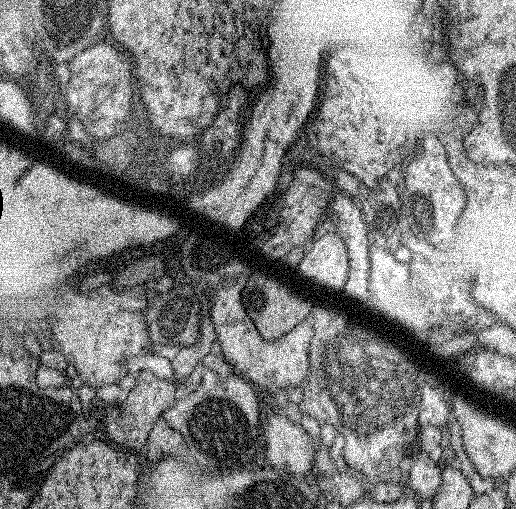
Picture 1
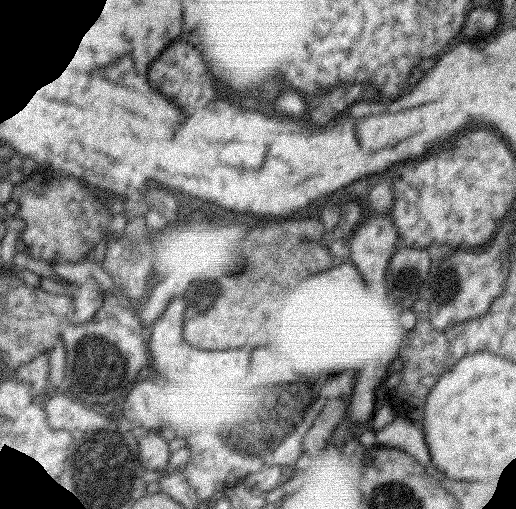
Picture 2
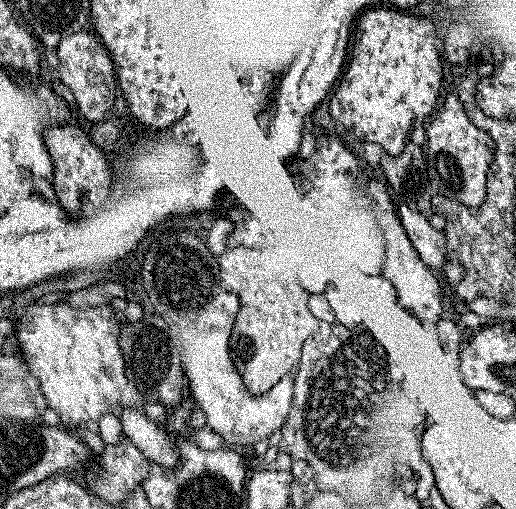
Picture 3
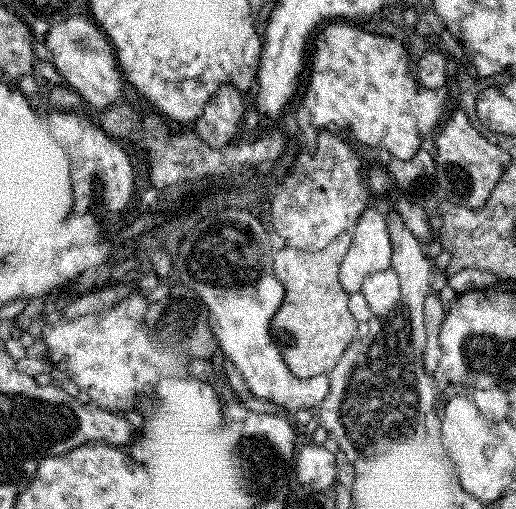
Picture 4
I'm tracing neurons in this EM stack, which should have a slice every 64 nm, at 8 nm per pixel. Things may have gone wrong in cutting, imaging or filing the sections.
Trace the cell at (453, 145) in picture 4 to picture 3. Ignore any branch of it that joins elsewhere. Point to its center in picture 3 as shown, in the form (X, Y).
(459, 153)

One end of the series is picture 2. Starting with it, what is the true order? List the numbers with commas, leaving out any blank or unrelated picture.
2, 1, 3, 4

